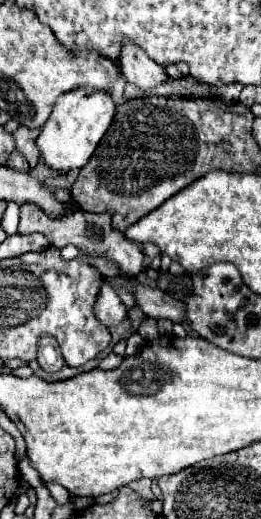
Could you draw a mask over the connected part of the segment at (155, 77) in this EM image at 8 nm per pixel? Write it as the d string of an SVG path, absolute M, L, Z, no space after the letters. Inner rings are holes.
M131 42L123 44L123 50L119 54L119 68L127 82L143 90L151 90L169 82L165 68L151 60L139 46L133 46Z

